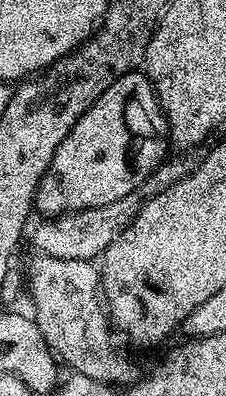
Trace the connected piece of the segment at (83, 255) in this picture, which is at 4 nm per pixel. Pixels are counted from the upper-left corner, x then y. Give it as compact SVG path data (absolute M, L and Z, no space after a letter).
M152 176L141 181L127 195L115 199L115 203L103 203L103 207L90 209L75 209L72 213L59 213L46 216L33 229L33 245L38 254L59 259L79 259L80 261L93 261L100 258L105 248L111 244L133 221L133 216L160 193L163 185L157 182L158 178Z

